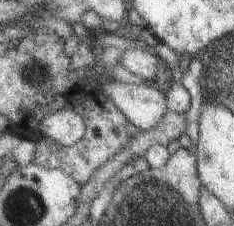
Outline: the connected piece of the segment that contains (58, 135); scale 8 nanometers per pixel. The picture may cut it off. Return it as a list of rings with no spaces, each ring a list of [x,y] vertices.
[[[67,108],[47,114],[36,128],[43,137],[65,147],[82,140],[86,132],[83,118]]]

